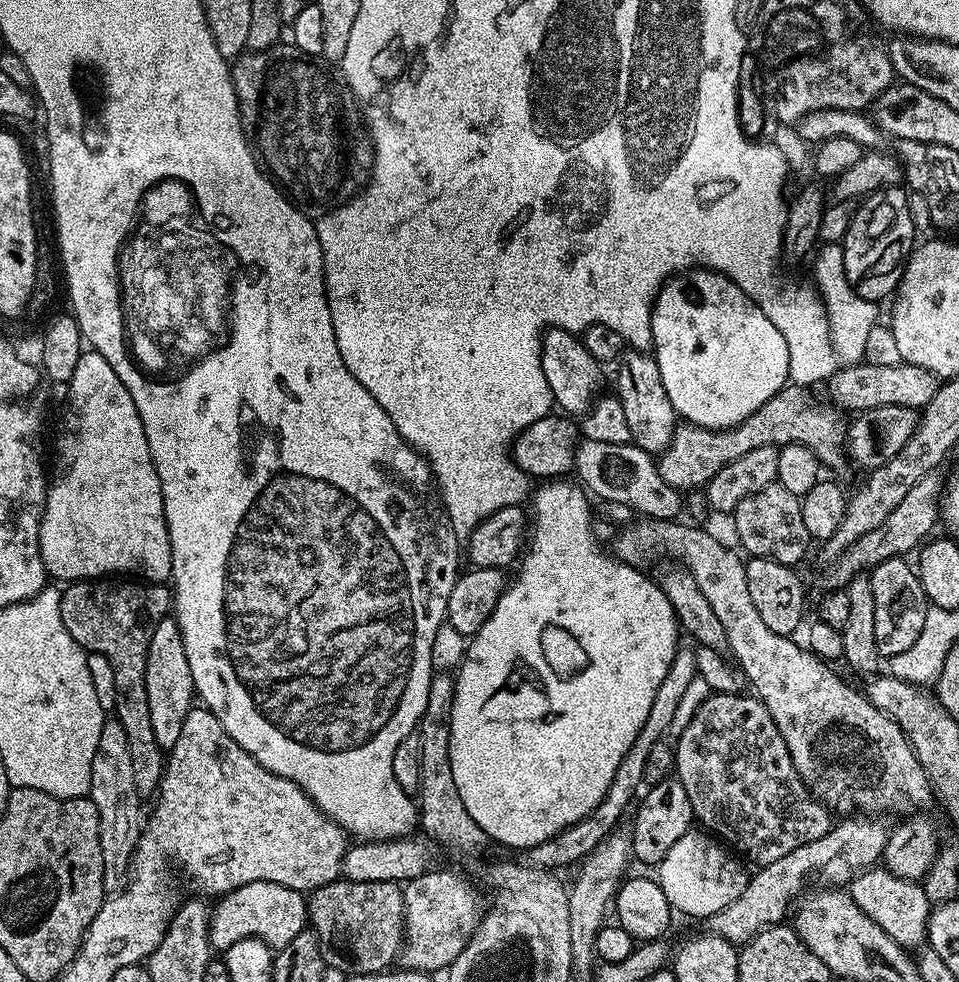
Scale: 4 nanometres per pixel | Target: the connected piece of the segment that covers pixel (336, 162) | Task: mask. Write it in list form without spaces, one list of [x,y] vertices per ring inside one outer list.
[[[281,42],[261,52],[245,51],[231,65],[232,81],[240,107],[240,121],[250,138],[252,153],[285,196],[309,218],[319,218],[348,203],[372,175],[372,133],[362,122],[356,95],[339,75],[331,76],[291,42]]]

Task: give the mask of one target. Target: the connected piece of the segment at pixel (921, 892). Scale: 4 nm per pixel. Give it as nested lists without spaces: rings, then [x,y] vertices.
[[[873,866],[852,879],[850,891],[860,909],[869,918],[874,918],[874,922],[878,922],[878,926],[882,926],[882,930],[894,938],[894,942],[909,950],[916,950],[927,941],[928,916],[934,904],[928,899],[923,883],[898,878],[883,866]]]

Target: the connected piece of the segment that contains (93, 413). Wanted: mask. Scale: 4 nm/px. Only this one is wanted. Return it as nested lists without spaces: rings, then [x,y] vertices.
[[[85,350],[78,358],[78,367],[74,369],[74,378],[66,385],[68,391],[68,413],[64,416],[64,433],[60,436],[56,448],[60,453],[56,456],[56,469],[51,469],[51,480],[48,485],[44,513],[40,519],[40,553],[44,569],[48,571],[53,581],[75,582],[77,580],[94,580],[97,578],[112,578],[123,574],[128,578],[139,578],[144,582],[162,584],[172,579],[172,547],[170,534],[164,517],[164,499],[162,498],[162,482],[156,473],[154,458],[150,458],[150,446],[146,442],[146,434],[142,430],[142,418],[138,418],[138,406],[134,406],[134,398],[130,398],[130,390],[122,386],[122,378],[114,374],[110,362],[102,358],[102,354]]]

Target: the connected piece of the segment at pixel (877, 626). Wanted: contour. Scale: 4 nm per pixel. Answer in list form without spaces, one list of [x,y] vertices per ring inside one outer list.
[[[895,556],[882,562],[871,569],[870,579],[874,592],[874,642],[878,642],[881,657],[889,658],[909,649],[917,641],[929,603],[916,577],[916,569],[907,559]]]

